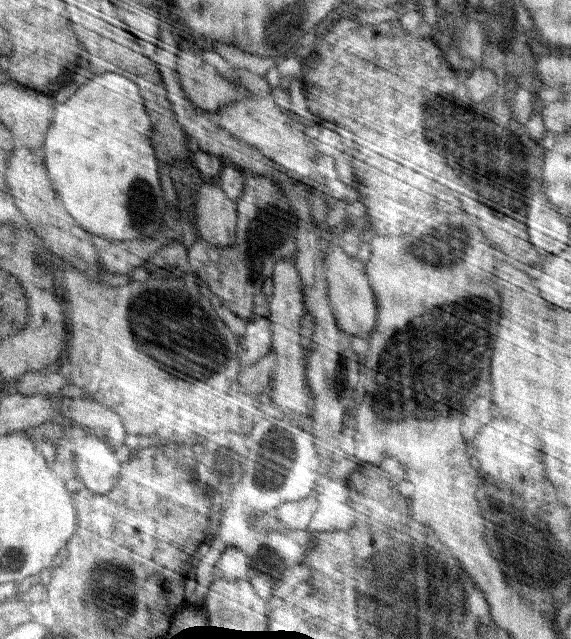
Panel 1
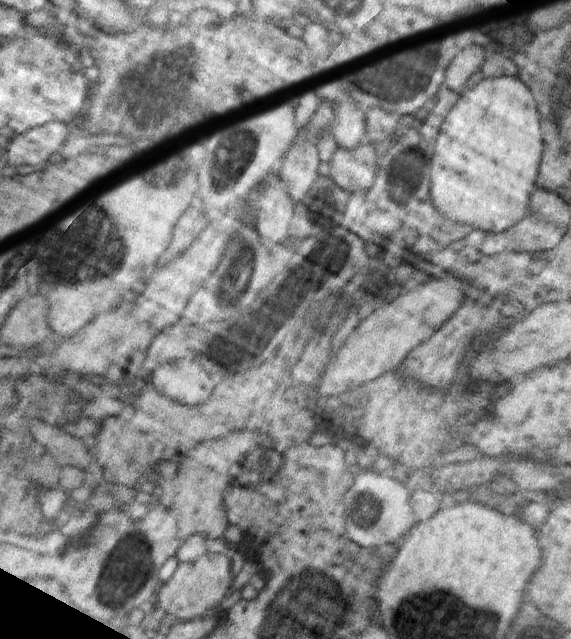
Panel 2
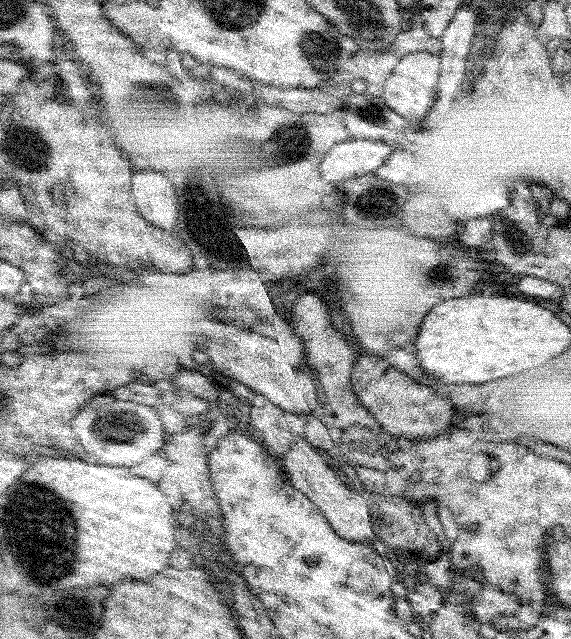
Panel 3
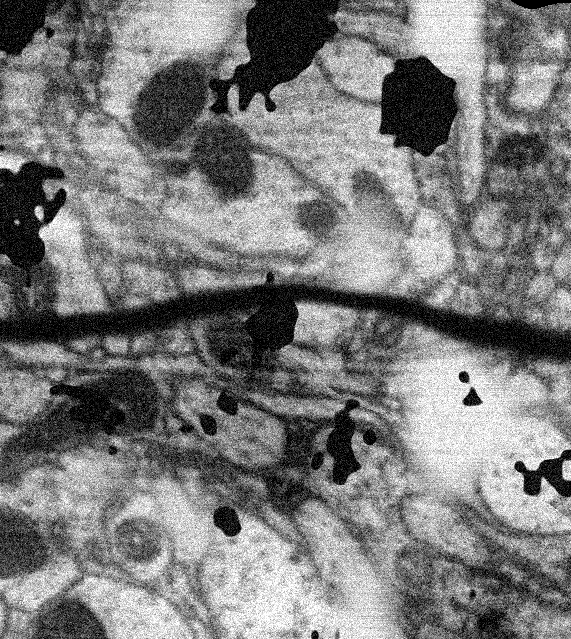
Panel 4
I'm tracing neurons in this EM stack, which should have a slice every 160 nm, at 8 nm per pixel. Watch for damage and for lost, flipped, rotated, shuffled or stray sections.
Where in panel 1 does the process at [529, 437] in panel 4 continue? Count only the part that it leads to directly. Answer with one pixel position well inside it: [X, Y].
[101, 163]

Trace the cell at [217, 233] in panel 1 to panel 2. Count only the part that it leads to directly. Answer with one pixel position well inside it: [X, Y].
[350, 167]

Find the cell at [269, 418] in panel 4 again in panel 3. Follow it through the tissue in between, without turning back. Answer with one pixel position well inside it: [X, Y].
[259, 364]

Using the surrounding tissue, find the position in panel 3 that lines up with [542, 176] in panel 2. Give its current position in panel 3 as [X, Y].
[472, 399]

